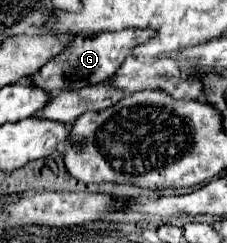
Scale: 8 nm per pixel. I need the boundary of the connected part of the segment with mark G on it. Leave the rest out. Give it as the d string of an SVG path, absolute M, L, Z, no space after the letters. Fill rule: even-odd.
M119 30L119 32L101 32L93 38L77 36L73 44L61 52L59 56L51 58L39 72L31 76L33 84L47 90L49 94L57 94L61 90L75 90L81 86L93 86L105 80L111 80L113 74L119 70L121 62L131 54L137 44L145 44L157 32L155 30Z

